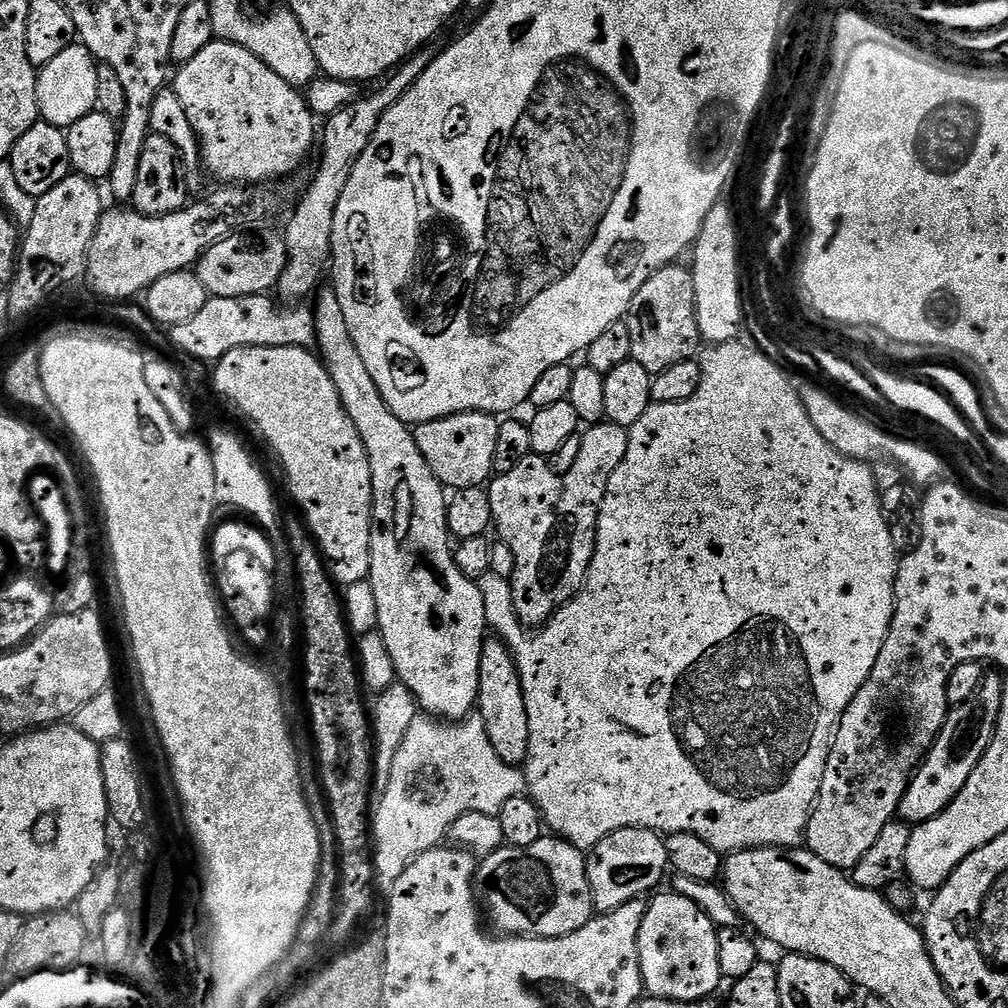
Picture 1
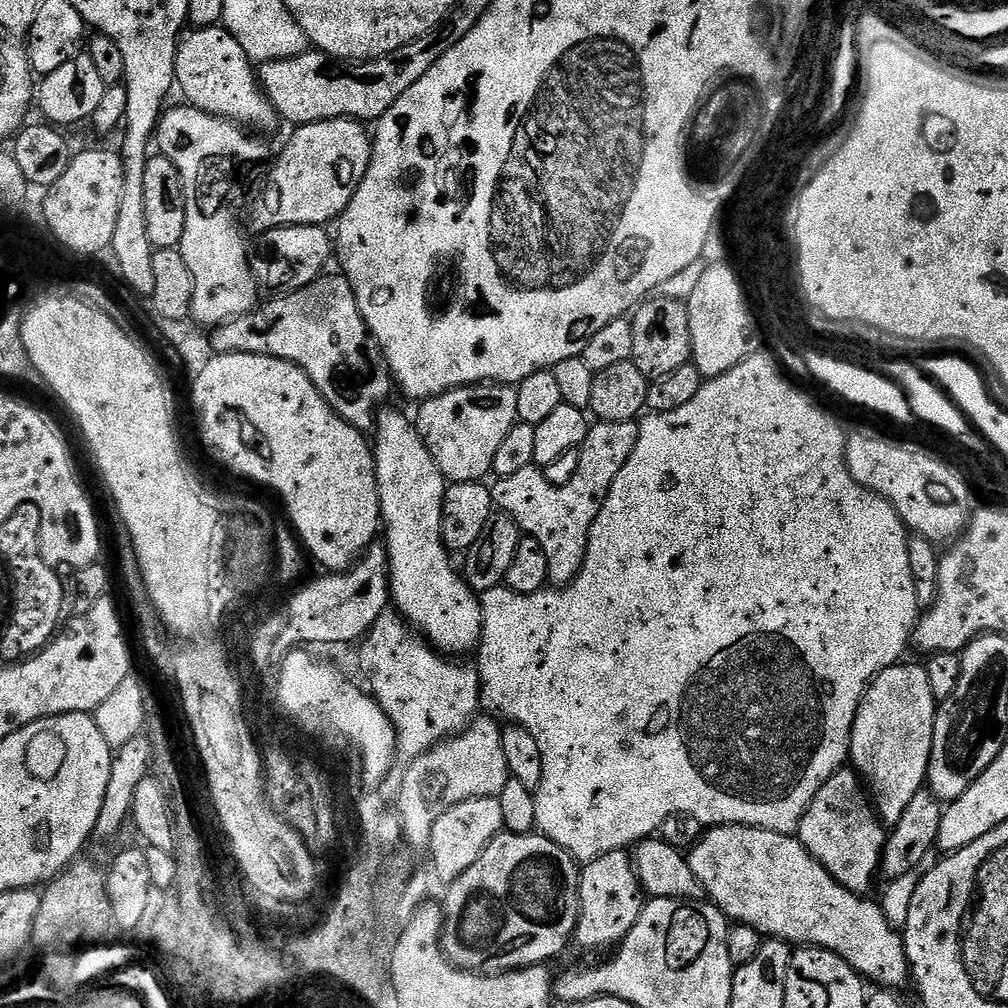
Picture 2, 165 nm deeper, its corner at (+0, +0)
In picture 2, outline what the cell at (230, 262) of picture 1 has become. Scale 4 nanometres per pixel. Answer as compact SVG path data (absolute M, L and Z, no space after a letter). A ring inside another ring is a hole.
M289 224L274 228L267 233L268 256L252 260L252 274L261 289L280 288L285 293L297 292L310 286L318 277L325 275L328 263L334 260L334 236L327 227L318 224Z

